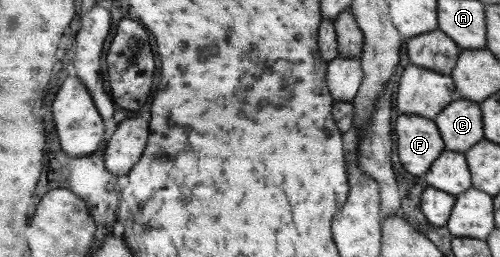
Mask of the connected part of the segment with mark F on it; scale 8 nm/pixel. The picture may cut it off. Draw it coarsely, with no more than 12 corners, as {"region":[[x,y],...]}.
{"region":[[399,114],[397,155],[424,176],[445,151],[433,120]]}

